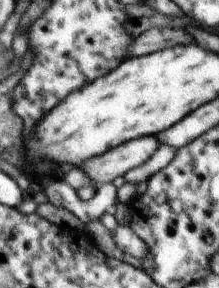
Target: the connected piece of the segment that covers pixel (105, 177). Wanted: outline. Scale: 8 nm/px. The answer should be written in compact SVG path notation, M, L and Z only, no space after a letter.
M157 135L140 137L125 142L100 157L91 158L78 168L84 170L99 187L112 183L118 176L124 176L134 167L144 164L156 154L160 145L161 140Z

